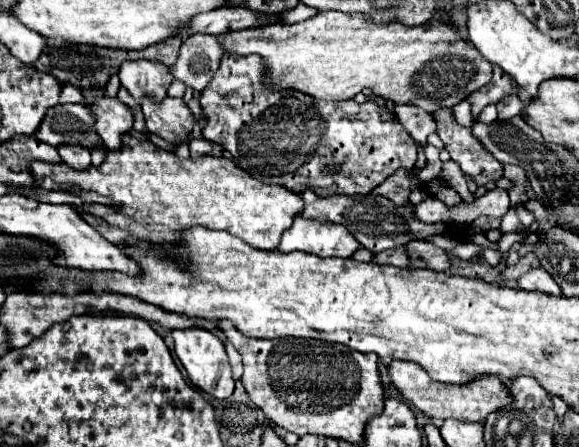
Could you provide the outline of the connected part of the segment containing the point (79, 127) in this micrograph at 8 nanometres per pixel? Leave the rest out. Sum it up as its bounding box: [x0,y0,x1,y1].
[35,104,101,148]

